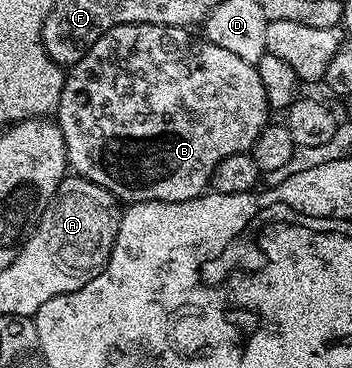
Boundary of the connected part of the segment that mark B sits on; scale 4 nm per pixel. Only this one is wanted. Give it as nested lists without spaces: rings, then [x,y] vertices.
[[[120,24],[104,32],[89,47],[87,54],[65,72],[63,94],[59,94],[55,119],[61,127],[63,142],[67,146],[69,168],[76,175],[103,186],[121,202],[142,204],[144,200],[162,200],[168,204],[178,204],[184,200],[194,200],[209,188],[209,179],[213,177],[215,166],[219,166],[223,158],[231,158],[231,154],[249,152],[252,149],[253,143],[271,120],[267,94],[263,94],[263,82],[259,82],[256,64],[243,62],[239,54],[231,54],[231,50],[223,50],[223,46],[210,44],[204,38],[196,40],[193,34],[187,28],[162,24]]]

